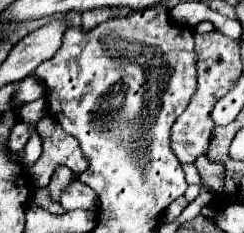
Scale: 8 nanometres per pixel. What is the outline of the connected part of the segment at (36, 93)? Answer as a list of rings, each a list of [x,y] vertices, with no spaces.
[[[30,75],[30,77],[26,77],[26,79],[22,79],[22,81],[18,83],[16,103],[28,105],[28,103],[32,103],[32,101],[44,97],[44,93],[46,93],[46,91],[44,91],[44,85],[42,85],[40,81],[36,81],[36,79]]]

